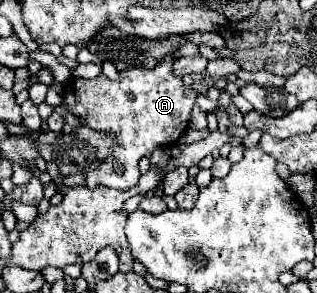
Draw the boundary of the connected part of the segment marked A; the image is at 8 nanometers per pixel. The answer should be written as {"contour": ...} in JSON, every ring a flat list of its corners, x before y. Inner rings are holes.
{"contour":[[167,57,155,69,133,67,121,71,119,81,111,81,105,75,97,79,71,79,63,93,63,105,77,117,85,121,85,125,97,131,111,131,115,135,113,155,103,161,99,169,87,173,85,181,89,189,99,185,113,189,131,189,137,185,139,159,151,153,155,147,177,143,179,135,185,133,189,113,195,105,195,89,187,87,179,77,173,75,173,57]]}

